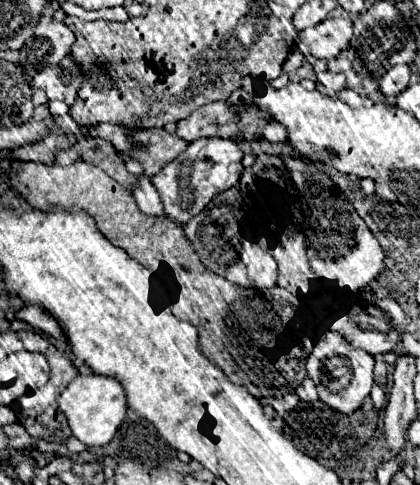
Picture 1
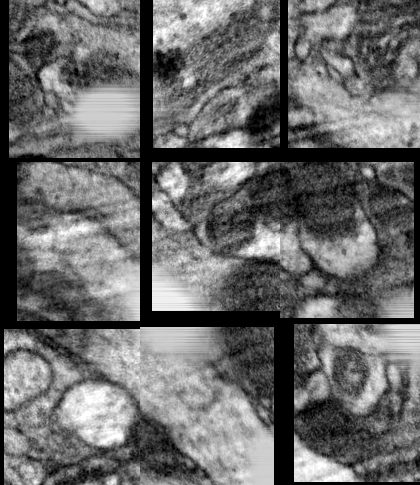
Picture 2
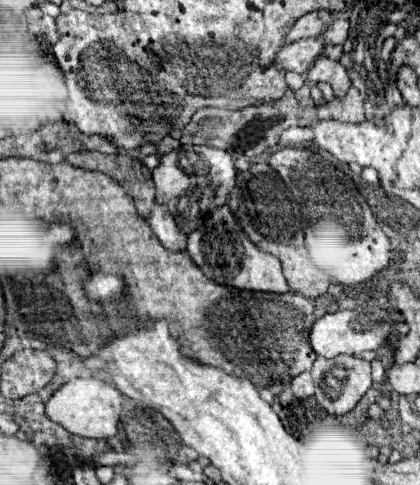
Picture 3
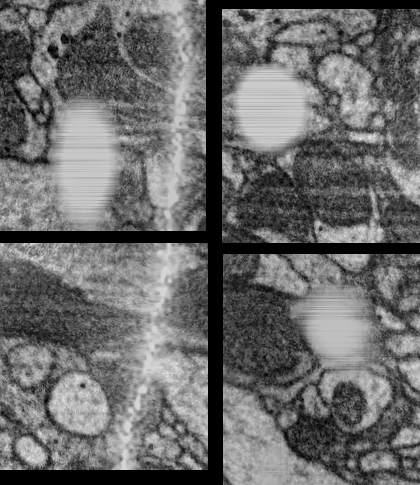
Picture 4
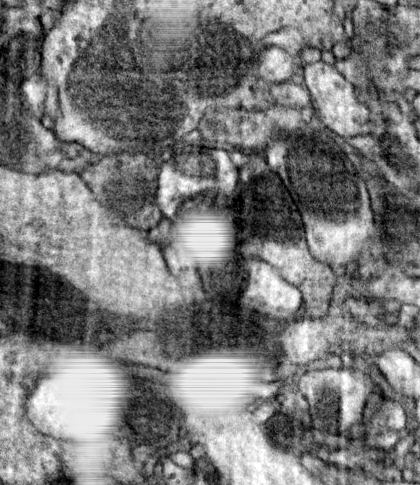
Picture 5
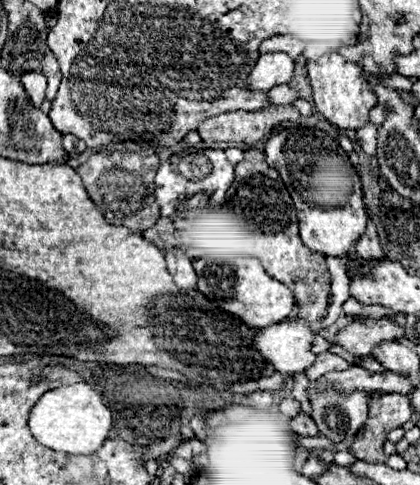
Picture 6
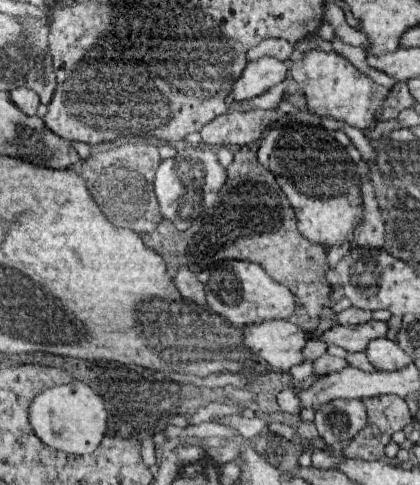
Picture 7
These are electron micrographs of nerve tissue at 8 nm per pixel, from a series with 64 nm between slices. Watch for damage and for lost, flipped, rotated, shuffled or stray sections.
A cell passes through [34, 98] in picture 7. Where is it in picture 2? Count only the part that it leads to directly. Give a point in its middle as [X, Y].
[63, 80]

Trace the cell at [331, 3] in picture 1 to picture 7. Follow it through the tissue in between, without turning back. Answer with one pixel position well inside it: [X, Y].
[281, 50]

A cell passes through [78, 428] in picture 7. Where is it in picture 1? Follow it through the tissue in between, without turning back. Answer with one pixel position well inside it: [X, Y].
[96, 408]

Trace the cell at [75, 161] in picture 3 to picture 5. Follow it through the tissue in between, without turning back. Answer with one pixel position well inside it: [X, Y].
[126, 180]

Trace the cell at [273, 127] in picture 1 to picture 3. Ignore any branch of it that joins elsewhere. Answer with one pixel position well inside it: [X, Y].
[296, 135]

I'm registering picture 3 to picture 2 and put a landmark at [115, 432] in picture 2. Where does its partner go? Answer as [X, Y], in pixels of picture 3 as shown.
[106, 424]

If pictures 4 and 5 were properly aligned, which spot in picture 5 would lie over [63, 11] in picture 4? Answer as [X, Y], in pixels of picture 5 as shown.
[77, 13]

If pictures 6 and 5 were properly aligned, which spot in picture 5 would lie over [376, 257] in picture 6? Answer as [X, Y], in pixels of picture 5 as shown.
[376, 256]

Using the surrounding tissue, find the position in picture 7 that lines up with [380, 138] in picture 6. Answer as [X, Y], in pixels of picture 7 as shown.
[383, 137]

